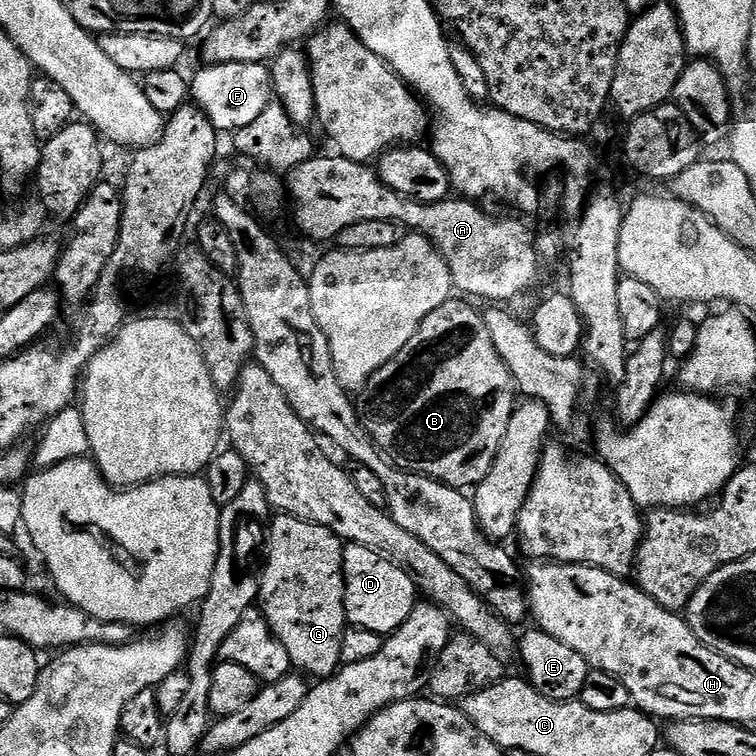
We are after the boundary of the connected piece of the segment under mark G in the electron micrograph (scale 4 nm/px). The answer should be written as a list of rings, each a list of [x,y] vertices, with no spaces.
[[[276,514],[271,517],[271,524],[268,561],[264,572],[259,573],[259,611],[278,642],[286,646],[293,669],[316,676],[312,678],[333,676],[342,664],[342,634],[346,627],[344,544],[326,526],[302,518]]]

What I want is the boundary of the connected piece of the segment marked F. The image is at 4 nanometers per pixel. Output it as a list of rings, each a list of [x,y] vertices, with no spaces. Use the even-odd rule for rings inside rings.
[[[210,64],[191,77],[190,96],[197,108],[205,112],[217,133],[235,134],[242,126],[250,126],[266,106],[273,103],[272,73],[268,64]]]

